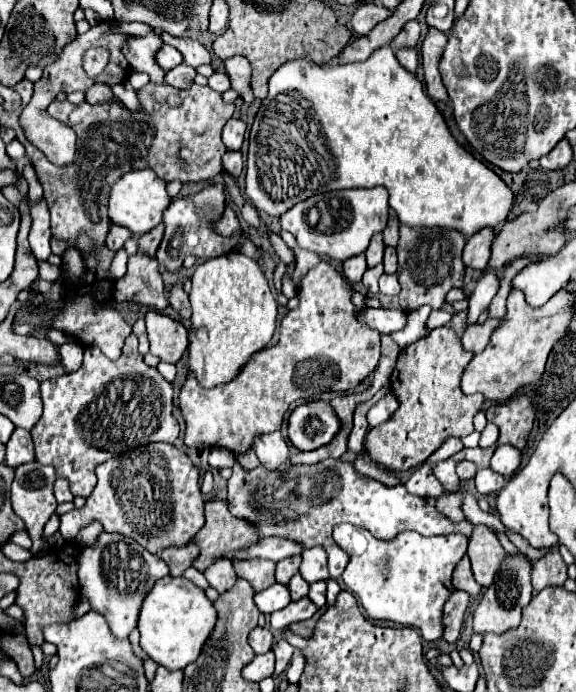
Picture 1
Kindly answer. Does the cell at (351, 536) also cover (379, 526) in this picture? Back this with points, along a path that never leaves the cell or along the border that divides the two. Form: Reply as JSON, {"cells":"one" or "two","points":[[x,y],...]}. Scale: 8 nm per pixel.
{"cells":"two","points":[[333,532],[337,525],[350,523],[355,527],[370,531],[377,539],[389,540],[394,539],[397,535]]}

